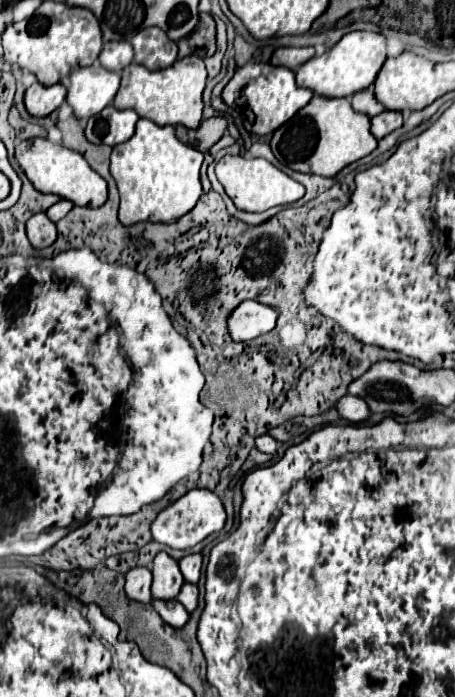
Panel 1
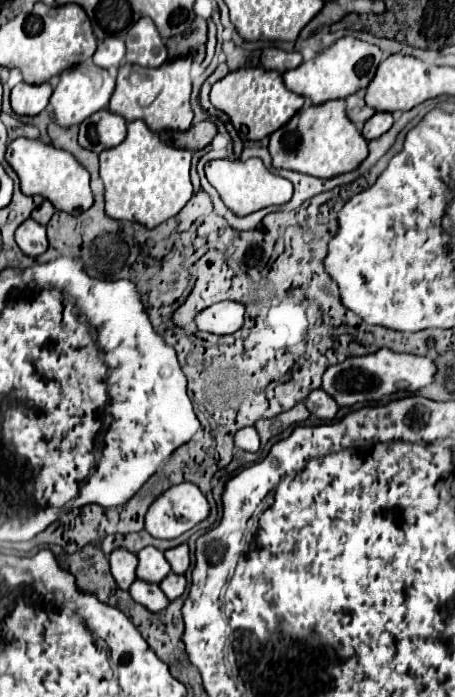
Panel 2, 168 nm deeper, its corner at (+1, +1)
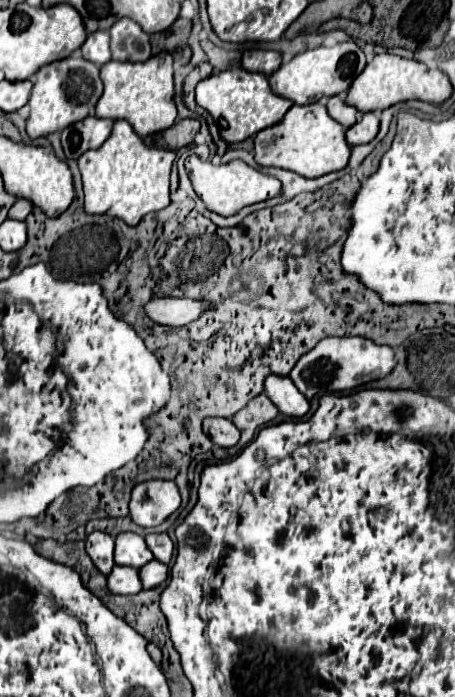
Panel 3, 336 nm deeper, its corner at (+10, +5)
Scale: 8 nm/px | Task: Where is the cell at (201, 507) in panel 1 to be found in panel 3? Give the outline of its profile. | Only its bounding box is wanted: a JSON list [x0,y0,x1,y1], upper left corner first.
[130,480,182,528]

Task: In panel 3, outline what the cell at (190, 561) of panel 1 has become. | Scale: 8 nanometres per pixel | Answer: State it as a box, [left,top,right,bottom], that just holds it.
[146,534,174,564]

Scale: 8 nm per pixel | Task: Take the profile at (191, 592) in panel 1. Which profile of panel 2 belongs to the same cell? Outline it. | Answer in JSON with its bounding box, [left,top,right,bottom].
[159,574,185,600]

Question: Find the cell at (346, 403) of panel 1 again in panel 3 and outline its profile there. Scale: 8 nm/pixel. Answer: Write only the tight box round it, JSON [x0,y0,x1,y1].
[264,376,310,418]

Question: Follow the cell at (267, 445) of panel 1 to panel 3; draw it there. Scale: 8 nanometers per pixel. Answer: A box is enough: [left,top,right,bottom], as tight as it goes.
[204,418,240,448]

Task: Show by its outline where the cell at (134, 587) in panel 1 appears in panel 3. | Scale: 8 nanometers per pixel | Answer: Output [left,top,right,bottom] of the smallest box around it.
[86,532,114,576]

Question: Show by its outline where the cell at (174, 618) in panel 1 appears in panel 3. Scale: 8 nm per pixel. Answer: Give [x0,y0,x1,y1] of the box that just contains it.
[108,566,142,596]

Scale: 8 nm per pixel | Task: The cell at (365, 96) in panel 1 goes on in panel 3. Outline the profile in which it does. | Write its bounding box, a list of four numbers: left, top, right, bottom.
[328,94,358,128]

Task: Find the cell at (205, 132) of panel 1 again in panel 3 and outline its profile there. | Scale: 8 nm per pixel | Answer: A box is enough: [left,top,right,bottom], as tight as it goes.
[160,118,200,150]

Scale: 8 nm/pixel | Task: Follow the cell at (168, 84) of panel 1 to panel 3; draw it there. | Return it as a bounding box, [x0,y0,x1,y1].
[96,52,178,136]

